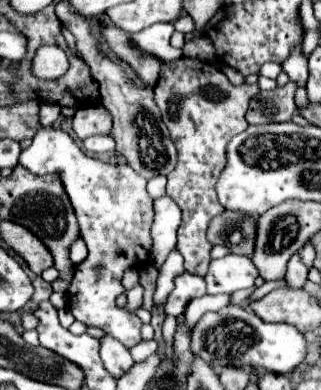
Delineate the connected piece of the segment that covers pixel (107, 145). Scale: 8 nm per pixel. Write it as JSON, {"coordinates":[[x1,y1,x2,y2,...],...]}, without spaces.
{"coordinates":[[96,135,84,139,84,149,88,153,102,153,102,151,114,151,114,141,110,135]]}

